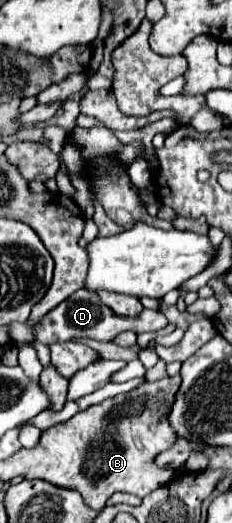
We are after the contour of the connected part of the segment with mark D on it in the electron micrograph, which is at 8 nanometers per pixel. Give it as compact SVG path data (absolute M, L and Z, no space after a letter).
M82 287L76 293L72 293L70 299L66 299L66 303L60 303L54 311L50 311L50 315L46 315L46 319L42 319L42 323L38 323L36 341L42 341L46 345L52 345L56 341L70 341L74 337L90 337L90 339L96 339L96 341L112 341L122 331L144 333L144 331L158 331L162 327L166 327L166 317L160 311L144 309L138 317L126 319L126 317L120 317L114 311L110 311L110 307L106 307L104 303L100 303L100 299L94 291L88 291L86 287Z

